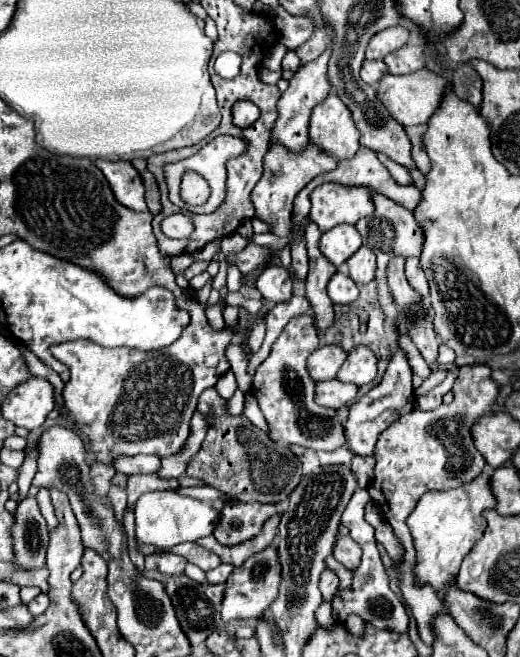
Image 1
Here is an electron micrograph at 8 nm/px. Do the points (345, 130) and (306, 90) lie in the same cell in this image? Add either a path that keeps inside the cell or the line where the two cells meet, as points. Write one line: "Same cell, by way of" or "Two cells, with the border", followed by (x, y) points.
Two cells, with the border (310, 141), (308, 127), (311, 114), (317, 104), (323, 103), (328, 98), (330, 89), (332, 89)

